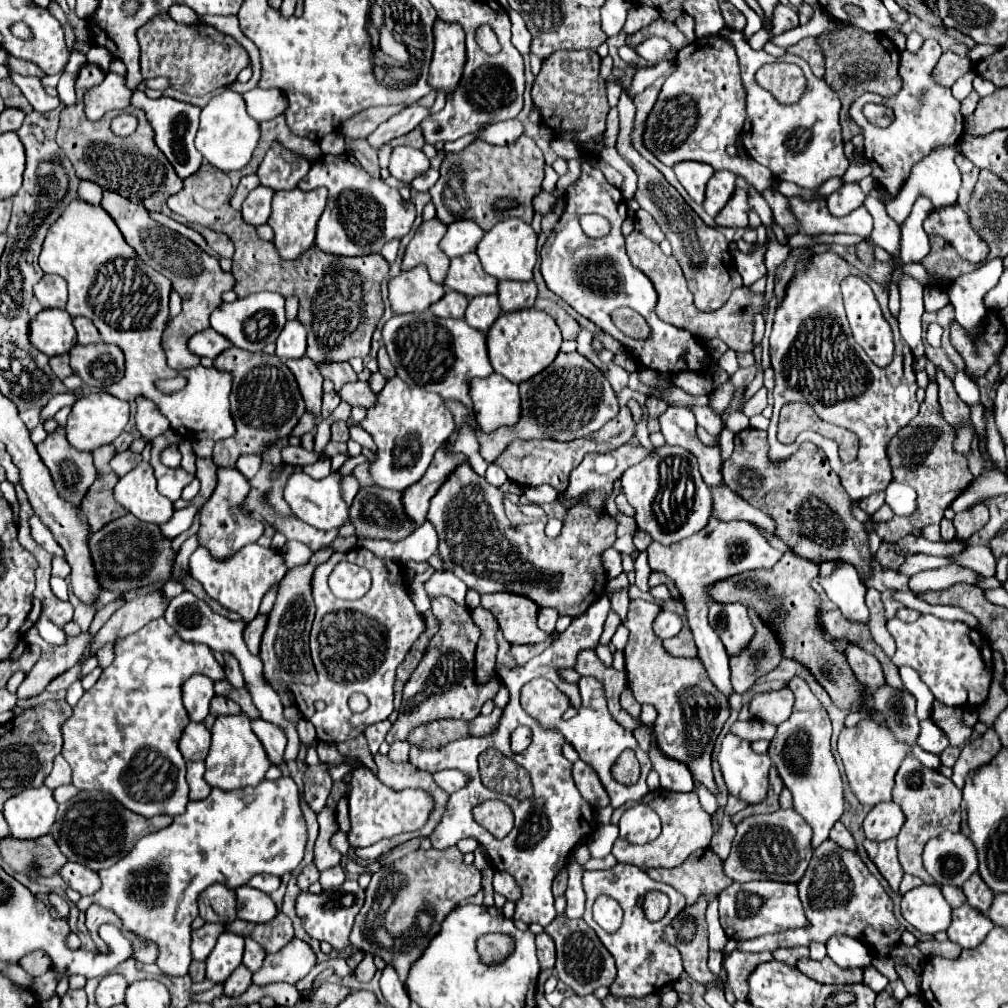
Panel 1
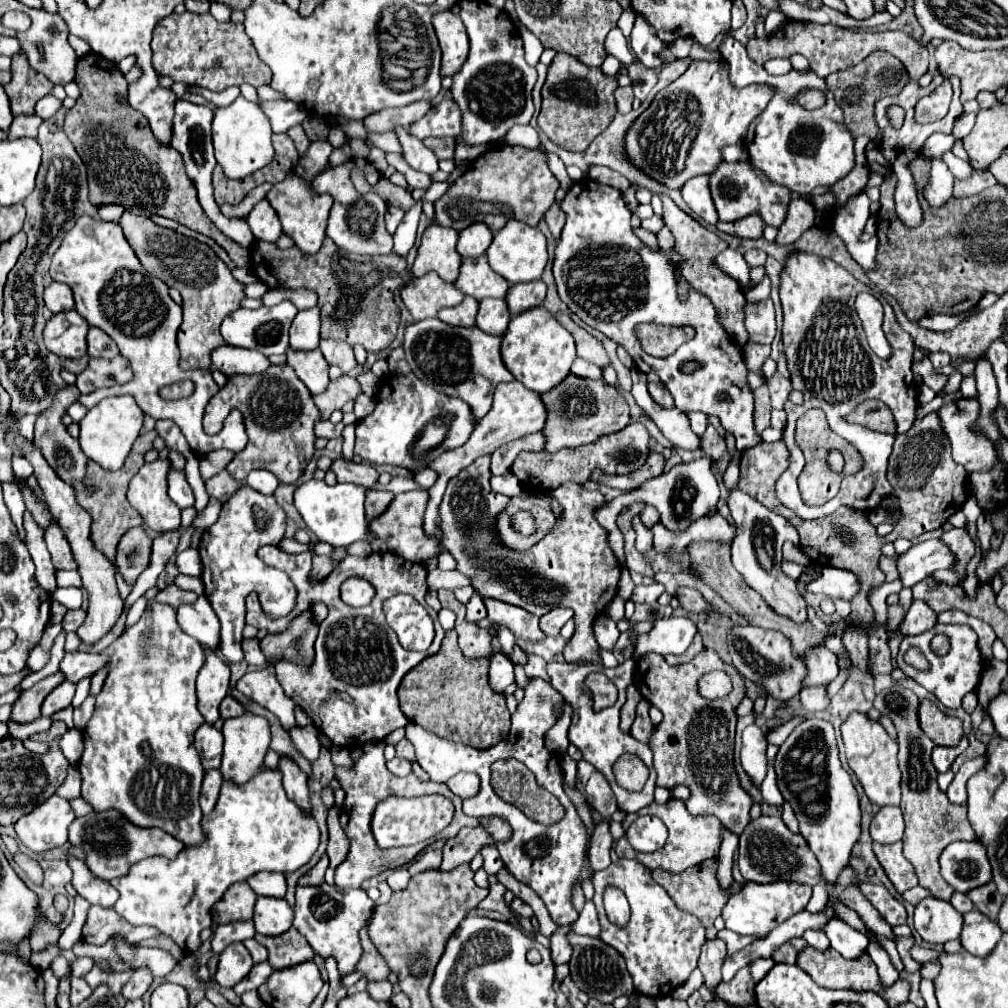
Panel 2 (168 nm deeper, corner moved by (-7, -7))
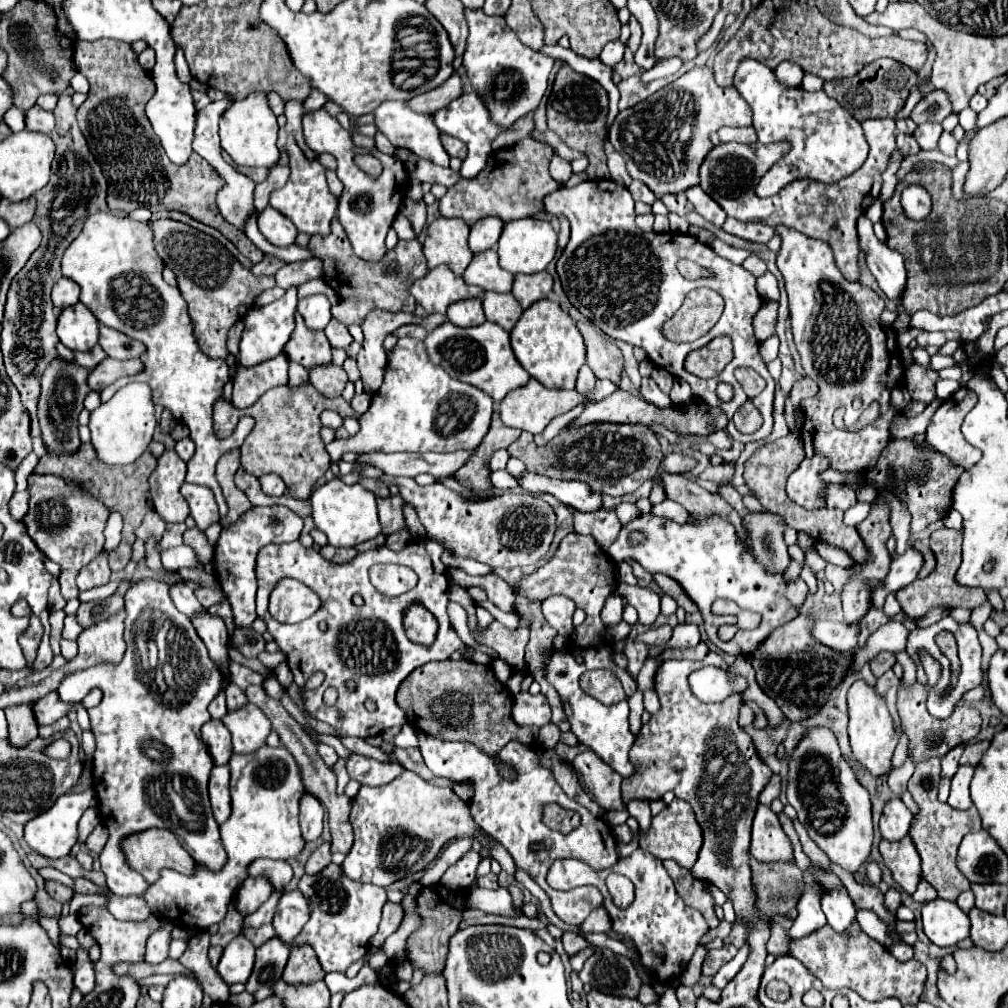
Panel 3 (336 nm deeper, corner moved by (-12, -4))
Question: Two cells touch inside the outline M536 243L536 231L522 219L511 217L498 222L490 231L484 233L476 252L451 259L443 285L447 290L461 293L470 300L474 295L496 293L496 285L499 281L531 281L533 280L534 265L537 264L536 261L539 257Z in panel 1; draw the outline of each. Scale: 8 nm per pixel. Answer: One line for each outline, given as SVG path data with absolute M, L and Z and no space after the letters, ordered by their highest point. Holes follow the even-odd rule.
M511 217L496 223L490 231L484 233L476 248L476 254L484 271L496 280L531 281L534 265L539 257L536 243L537 233L531 225L524 223L522 219Z
M470 252L451 259L443 285L470 300L474 295L496 293L498 283L499 280L484 271L476 252Z

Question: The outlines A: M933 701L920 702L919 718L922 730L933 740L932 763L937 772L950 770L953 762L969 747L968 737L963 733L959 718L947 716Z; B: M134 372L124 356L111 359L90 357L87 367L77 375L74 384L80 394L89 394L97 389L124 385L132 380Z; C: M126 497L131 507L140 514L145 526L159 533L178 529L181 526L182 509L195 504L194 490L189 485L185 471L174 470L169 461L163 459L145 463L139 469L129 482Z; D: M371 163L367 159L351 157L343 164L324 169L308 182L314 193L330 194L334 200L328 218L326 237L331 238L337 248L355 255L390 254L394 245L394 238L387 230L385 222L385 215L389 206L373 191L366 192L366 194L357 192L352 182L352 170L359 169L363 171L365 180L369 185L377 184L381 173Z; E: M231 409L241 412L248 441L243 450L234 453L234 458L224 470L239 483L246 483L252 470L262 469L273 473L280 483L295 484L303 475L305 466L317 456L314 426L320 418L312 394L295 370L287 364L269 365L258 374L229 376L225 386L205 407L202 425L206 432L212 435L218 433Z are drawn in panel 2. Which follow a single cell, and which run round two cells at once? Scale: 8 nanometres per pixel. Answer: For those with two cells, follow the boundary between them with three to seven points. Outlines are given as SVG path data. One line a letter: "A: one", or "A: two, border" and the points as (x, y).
A: two, border (963, 734), (955, 745), (936, 745)
B: one
C: two, border (170, 467), (167, 470), (166, 477), (167, 495), (181, 509)
D: one
E: one

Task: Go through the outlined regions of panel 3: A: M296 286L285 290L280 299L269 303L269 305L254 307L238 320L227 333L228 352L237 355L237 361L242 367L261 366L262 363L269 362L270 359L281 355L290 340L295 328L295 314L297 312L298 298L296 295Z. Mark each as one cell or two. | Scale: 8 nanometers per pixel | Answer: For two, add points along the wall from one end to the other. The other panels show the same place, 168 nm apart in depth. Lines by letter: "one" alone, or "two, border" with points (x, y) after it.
A: two, border (243, 320), (244, 326), (237, 354)

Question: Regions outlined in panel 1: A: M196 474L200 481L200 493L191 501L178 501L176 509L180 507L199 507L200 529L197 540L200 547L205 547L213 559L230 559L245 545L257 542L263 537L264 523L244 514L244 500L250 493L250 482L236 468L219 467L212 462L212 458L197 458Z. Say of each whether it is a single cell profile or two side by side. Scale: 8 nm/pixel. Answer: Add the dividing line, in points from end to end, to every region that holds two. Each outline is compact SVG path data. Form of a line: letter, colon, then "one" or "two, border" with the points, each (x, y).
A: two, border (219, 468), (216, 472), (216, 484), (211, 494), (201, 505), (201, 508)

